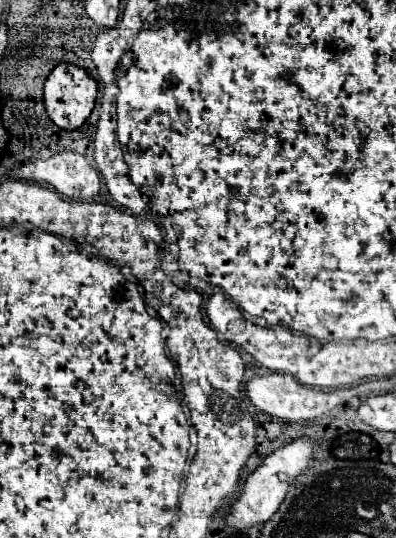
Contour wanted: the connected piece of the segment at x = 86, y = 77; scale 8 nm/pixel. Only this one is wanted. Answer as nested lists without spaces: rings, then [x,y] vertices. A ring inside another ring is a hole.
[[[60,62],[48,76],[46,86],[44,86],[44,104],[48,116],[54,120],[56,126],[64,130],[76,130],[80,128],[86,118],[90,116],[94,102],[98,94],[98,82],[90,76],[90,72],[82,66],[70,64],[70,62]]]

